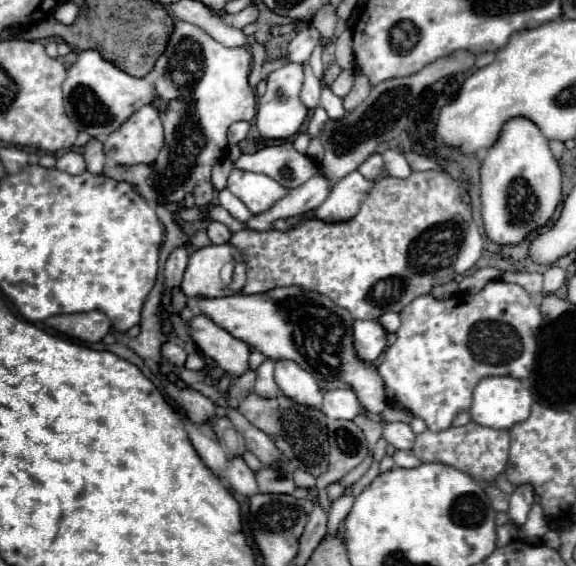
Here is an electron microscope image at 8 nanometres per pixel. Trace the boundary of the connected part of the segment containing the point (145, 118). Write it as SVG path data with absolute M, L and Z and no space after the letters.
M142 106L128 118L120 130L108 134L102 140L104 154L120 166L148 164L156 162L160 146L164 146L164 128L160 114L154 106Z

